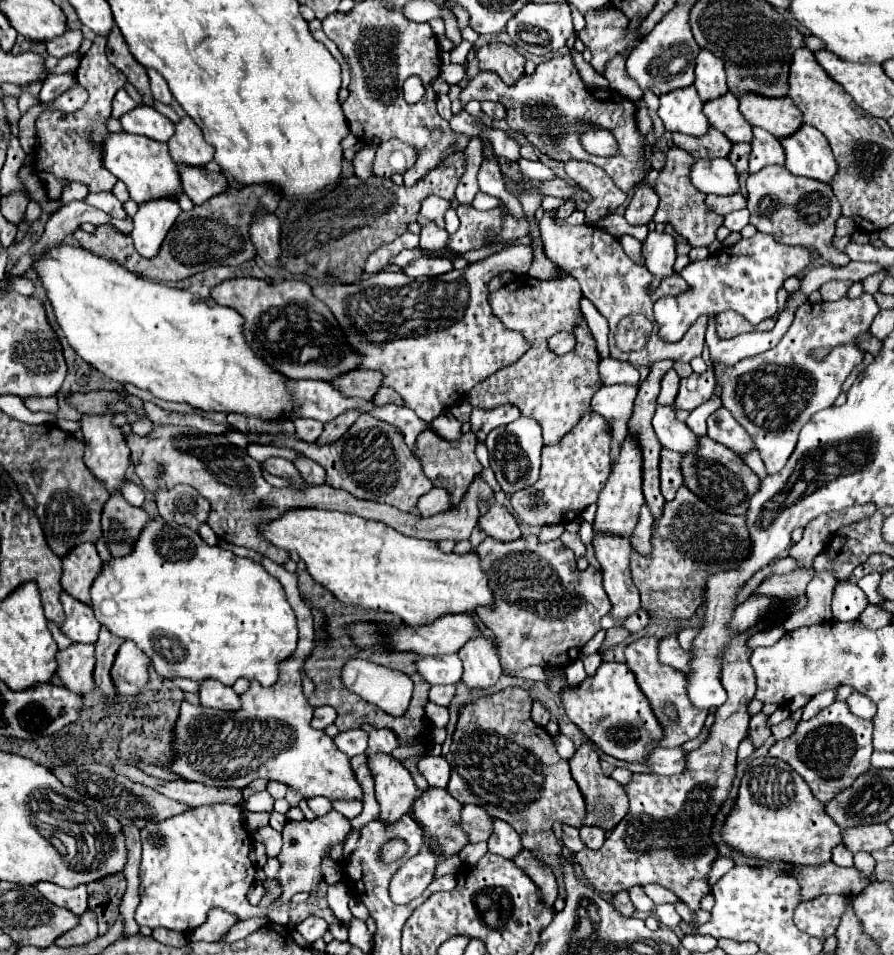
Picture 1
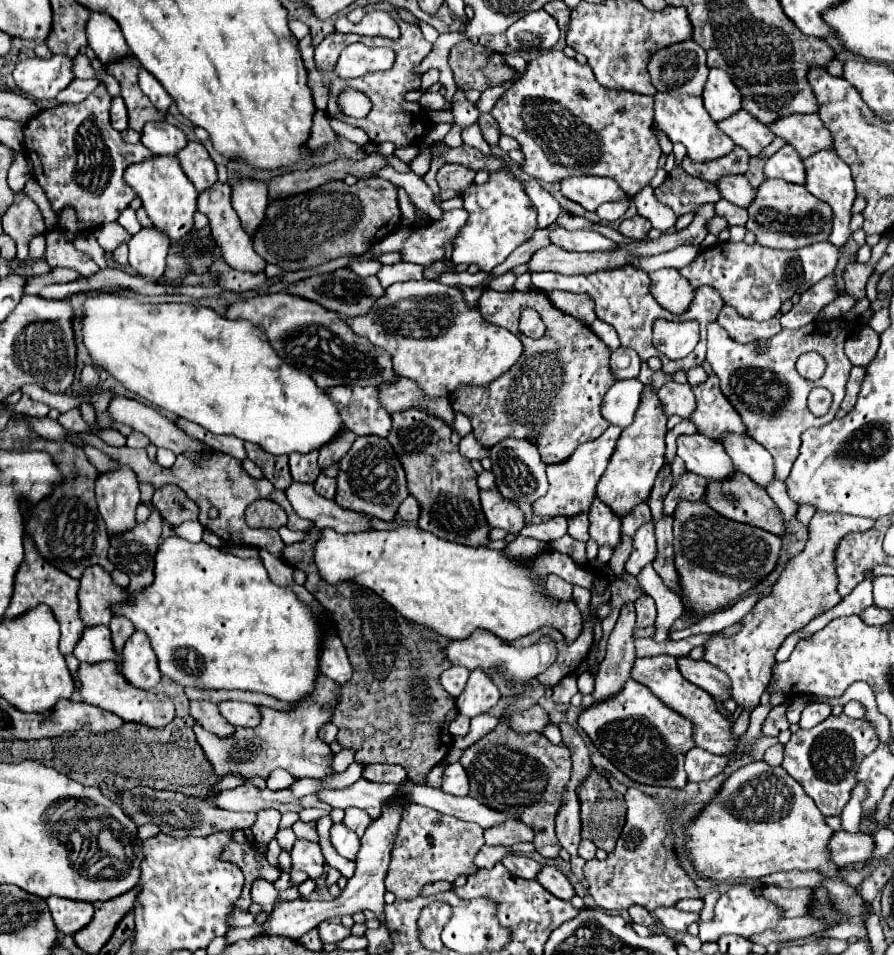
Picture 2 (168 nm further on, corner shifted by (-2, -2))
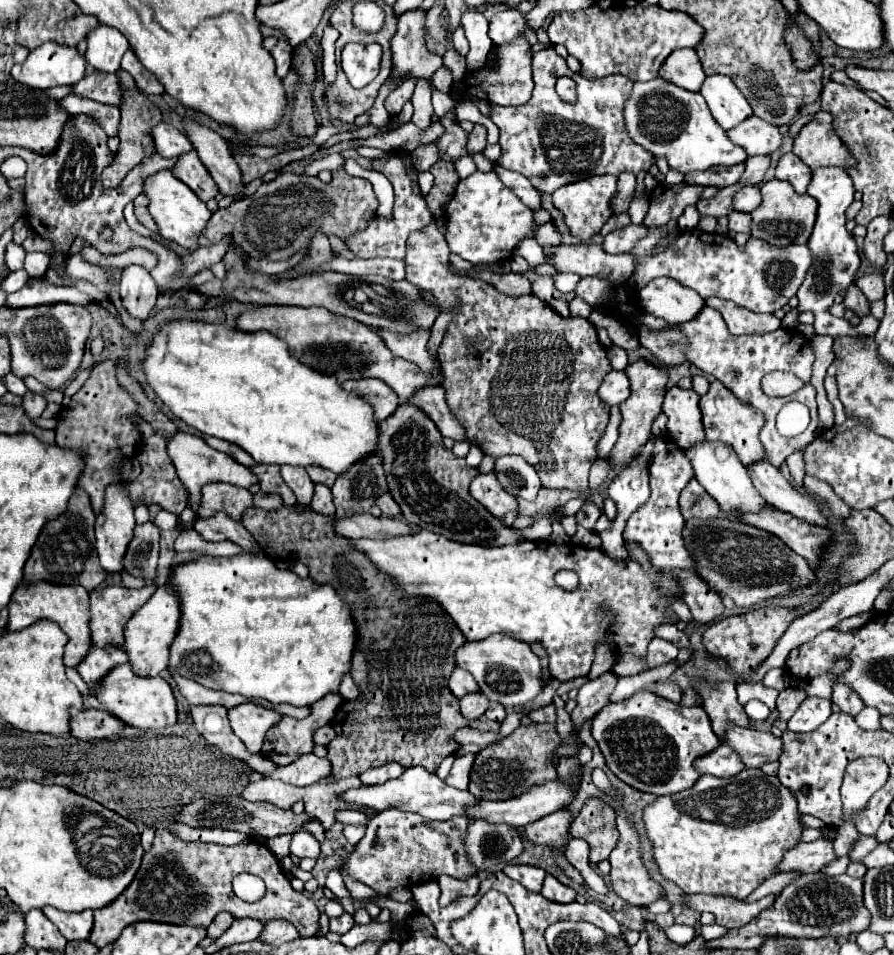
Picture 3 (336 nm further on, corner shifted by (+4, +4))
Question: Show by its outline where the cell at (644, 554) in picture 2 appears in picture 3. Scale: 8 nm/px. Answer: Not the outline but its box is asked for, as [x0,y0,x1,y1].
[680,479,722,519]

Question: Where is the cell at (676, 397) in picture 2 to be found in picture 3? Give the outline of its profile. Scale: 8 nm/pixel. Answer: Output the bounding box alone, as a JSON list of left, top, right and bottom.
[662,387,704,449]

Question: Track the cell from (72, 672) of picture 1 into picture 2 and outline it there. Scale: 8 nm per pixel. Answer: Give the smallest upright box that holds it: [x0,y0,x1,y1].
[78,661,176,727]

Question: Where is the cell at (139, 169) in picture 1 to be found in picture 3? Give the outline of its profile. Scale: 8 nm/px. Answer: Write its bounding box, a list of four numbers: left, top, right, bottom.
[144,169,212,251]

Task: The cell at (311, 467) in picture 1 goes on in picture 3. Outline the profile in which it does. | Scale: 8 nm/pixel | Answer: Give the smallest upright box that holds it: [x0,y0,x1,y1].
[310,485,334,515]

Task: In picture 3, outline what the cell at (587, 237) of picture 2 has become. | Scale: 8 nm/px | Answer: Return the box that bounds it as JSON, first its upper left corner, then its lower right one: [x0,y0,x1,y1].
[446,171,562,263]

